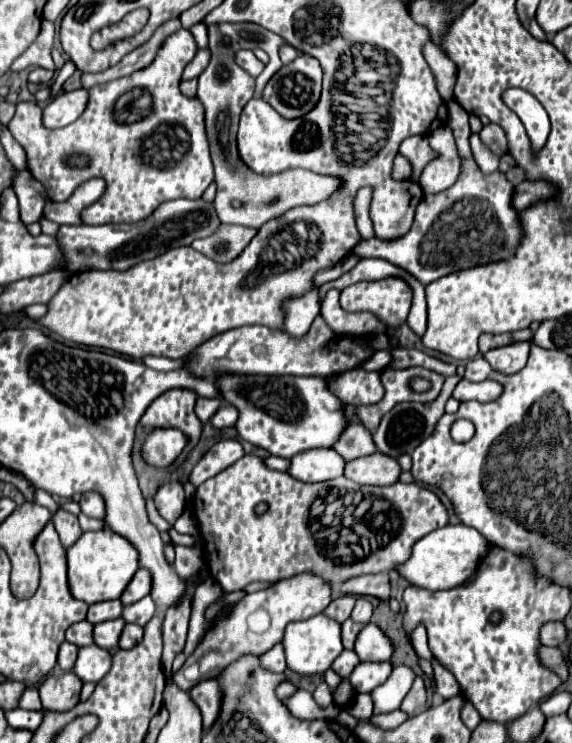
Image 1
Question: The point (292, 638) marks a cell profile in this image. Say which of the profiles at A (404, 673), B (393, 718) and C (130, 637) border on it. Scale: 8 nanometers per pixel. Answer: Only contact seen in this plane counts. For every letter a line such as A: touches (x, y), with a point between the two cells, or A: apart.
A: apart
B: apart
C: apart

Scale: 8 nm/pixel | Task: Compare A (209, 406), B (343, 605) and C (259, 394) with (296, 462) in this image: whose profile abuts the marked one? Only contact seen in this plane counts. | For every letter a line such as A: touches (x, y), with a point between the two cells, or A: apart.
A: apart
B: apart
C: touches (308, 449)

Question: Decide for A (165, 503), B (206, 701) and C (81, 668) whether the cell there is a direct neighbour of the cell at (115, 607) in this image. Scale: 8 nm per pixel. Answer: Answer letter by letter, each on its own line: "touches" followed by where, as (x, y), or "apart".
A: apart
B: apart
C: apart

